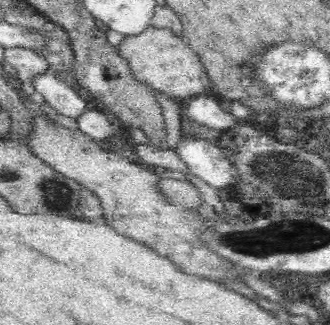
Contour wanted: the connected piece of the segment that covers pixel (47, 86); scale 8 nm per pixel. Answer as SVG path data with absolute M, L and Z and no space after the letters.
M51 70L44 71L33 78L36 97L42 97L52 106L52 109L64 117L80 119L86 111L88 104L80 97L74 88L68 86L56 77Z

